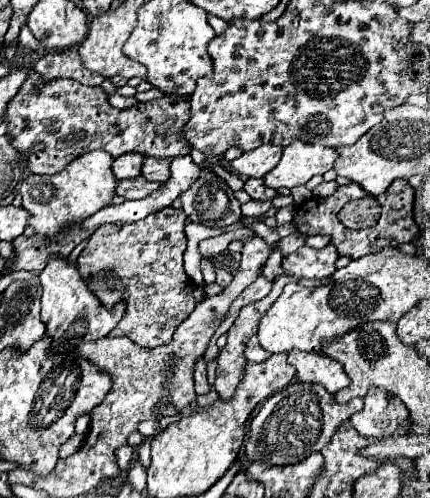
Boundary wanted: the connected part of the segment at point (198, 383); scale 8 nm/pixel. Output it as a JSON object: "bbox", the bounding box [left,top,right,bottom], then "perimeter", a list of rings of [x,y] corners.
{"bbox":[195,358,211,394],"perimeter":[[[201,358],[201,362],[197,362],[197,368],[195,368],[195,392],[197,394],[209,394],[211,386],[207,382],[207,370],[205,370],[205,362]]]}

